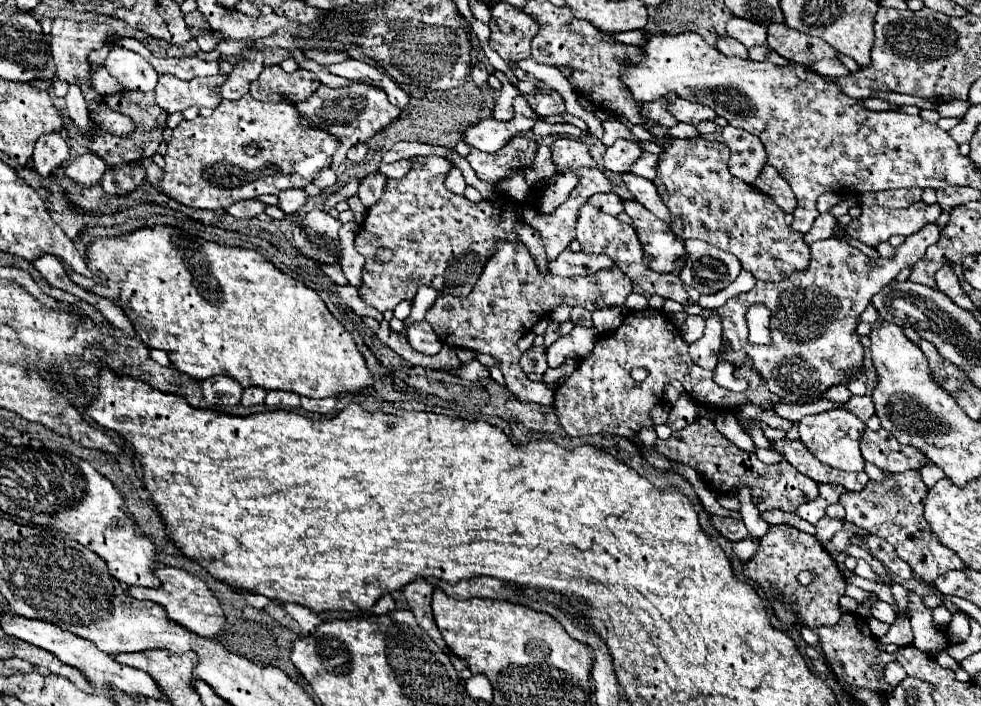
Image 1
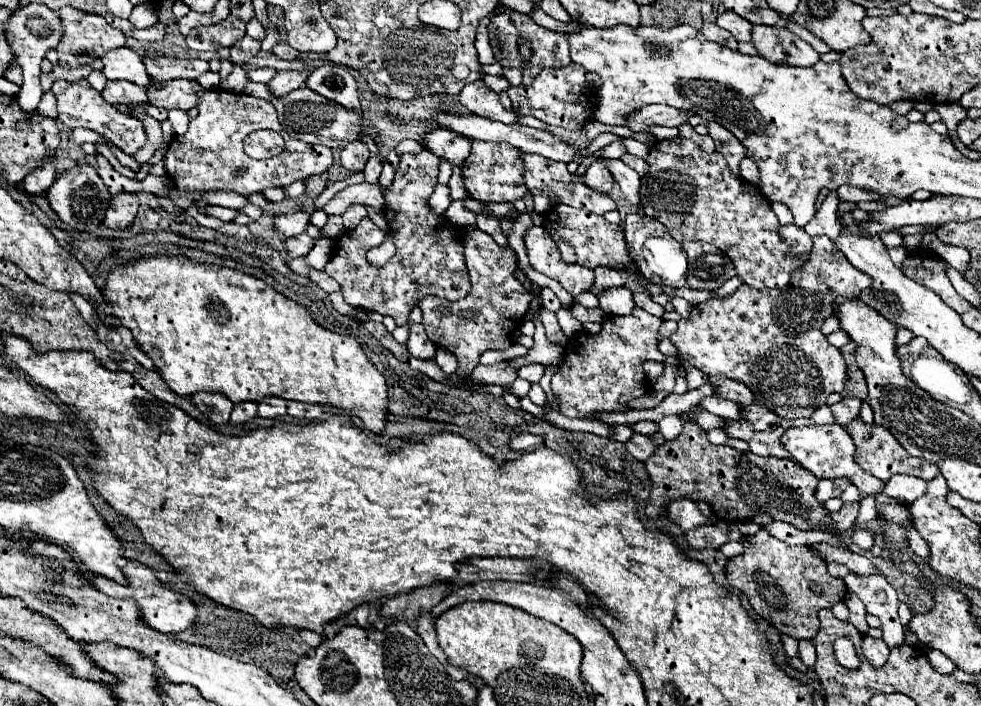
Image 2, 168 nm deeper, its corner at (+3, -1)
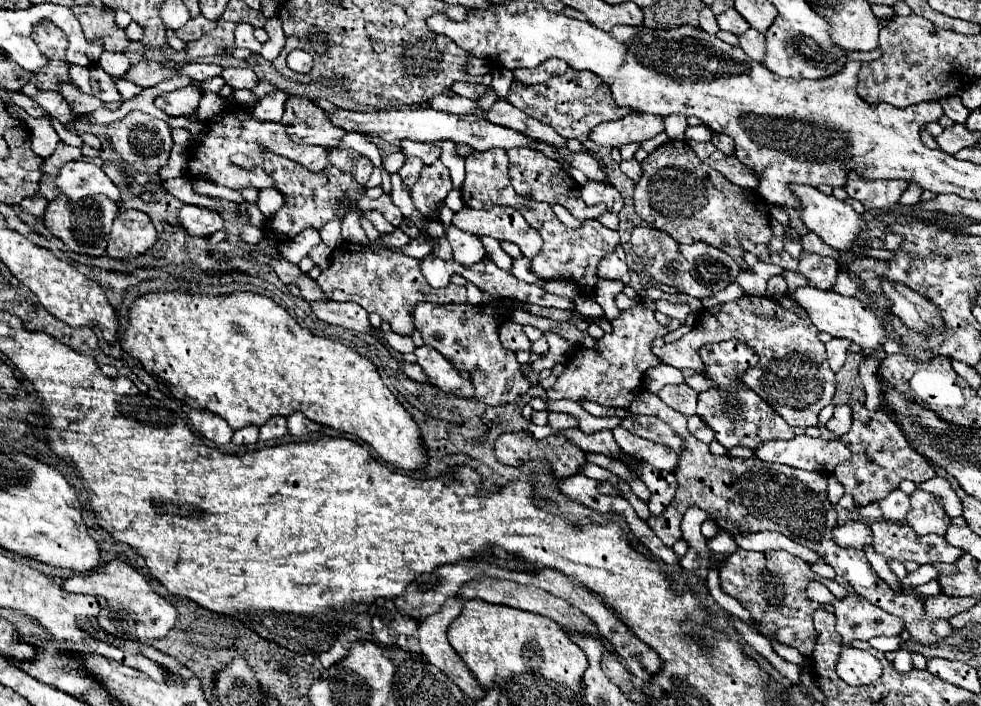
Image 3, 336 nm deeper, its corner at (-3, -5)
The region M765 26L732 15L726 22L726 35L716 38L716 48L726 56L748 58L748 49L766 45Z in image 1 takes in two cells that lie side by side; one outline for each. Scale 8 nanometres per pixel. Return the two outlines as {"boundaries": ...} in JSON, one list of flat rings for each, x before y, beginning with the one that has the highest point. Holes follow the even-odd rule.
{"boundaries":[[[732,15,726,22,726,36,741,42,745,48,752,49,756,46,766,45,767,30,761,24]],[[726,35,716,38,716,48,726,56,748,58,748,48,745,48,741,42]]]}

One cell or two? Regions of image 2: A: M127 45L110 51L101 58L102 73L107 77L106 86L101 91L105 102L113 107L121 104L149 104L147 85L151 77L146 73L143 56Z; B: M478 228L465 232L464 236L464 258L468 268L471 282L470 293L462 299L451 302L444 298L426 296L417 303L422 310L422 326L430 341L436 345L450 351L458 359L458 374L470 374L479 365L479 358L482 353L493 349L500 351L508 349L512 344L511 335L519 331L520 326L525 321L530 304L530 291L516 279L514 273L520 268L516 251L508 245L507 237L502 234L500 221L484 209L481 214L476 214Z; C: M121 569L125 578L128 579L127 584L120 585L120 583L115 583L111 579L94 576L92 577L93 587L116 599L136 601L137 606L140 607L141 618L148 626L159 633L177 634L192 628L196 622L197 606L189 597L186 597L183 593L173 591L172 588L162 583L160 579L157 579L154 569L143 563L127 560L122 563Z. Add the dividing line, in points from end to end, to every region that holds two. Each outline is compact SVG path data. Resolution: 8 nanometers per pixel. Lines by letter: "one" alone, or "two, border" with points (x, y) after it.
A: two, border (107, 80), (130, 80), (146, 88)
B: two, border (477, 228), (487, 232), (499, 244), (507, 245)
C: one

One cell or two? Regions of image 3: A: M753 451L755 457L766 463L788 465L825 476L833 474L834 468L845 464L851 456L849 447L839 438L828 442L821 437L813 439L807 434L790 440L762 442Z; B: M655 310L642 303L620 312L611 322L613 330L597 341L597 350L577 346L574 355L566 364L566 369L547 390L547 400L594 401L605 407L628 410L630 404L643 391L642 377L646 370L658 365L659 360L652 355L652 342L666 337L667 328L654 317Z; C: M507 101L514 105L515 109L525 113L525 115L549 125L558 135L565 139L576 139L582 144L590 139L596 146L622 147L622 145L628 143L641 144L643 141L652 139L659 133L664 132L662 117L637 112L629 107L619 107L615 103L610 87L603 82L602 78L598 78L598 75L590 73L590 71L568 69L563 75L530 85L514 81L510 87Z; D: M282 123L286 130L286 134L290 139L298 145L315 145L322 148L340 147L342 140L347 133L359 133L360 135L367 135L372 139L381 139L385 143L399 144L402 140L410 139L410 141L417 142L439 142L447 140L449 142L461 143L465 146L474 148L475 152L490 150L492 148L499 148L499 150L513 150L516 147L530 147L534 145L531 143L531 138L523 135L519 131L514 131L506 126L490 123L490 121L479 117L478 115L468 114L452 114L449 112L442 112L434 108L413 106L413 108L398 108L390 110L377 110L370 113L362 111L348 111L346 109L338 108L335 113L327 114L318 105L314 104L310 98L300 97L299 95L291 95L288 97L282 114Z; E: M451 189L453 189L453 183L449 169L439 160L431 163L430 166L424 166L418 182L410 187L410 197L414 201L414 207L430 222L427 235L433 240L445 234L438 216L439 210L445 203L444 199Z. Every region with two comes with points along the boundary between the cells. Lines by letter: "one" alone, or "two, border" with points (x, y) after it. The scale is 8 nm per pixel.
A: one
B: one
C: two, border (636, 112), (631, 112), (615, 120), (600, 122), (588, 134), (589, 138)
D: two, border (329, 114), (329, 120), (346, 133)
E: one

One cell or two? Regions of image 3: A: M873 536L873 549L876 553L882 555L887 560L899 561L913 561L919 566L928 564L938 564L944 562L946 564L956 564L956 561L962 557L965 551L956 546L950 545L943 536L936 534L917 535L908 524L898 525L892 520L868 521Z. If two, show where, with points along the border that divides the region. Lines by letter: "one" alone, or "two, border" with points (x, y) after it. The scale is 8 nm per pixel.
A: one

